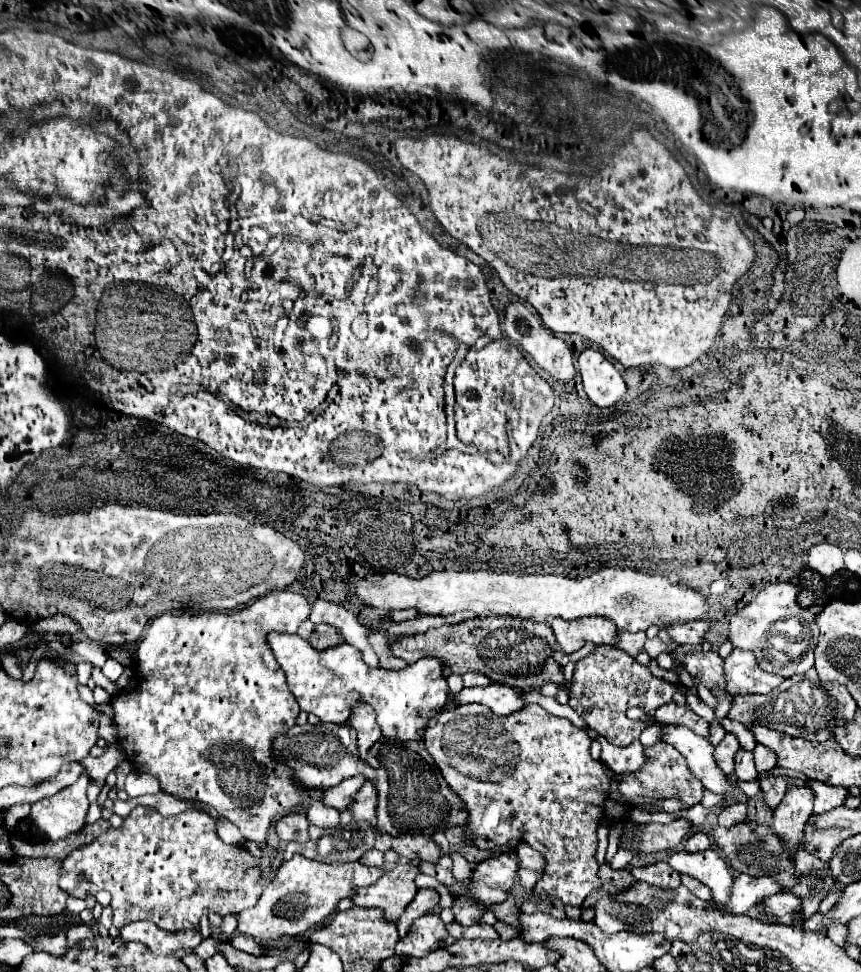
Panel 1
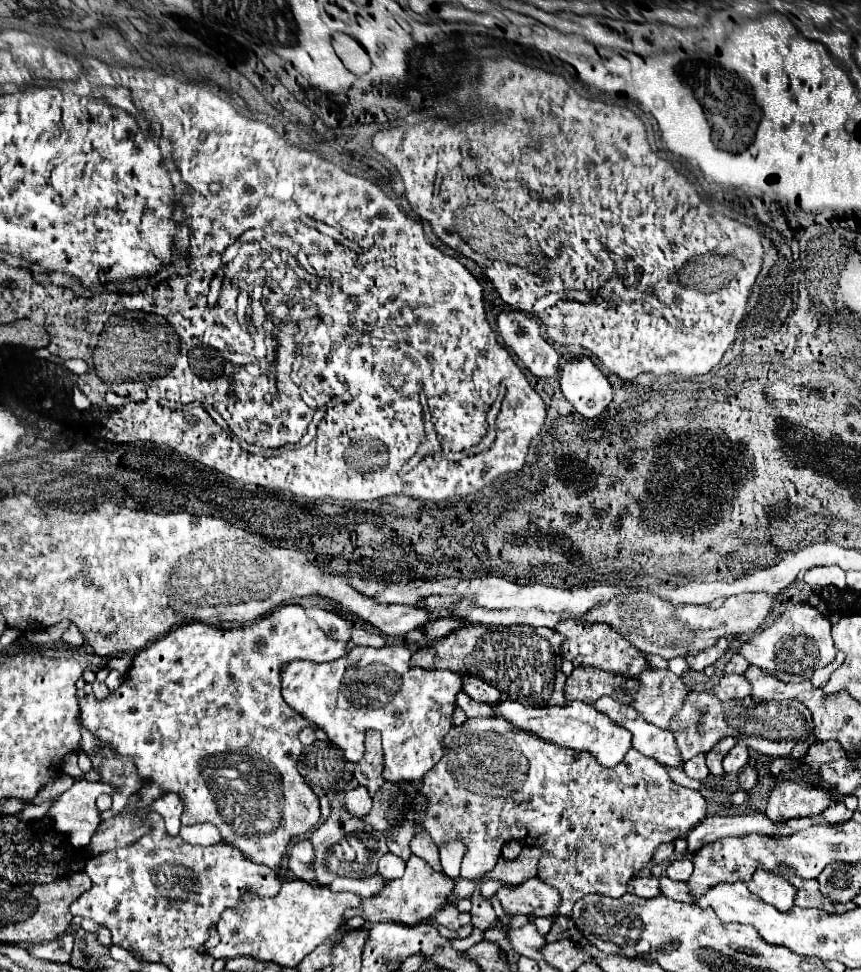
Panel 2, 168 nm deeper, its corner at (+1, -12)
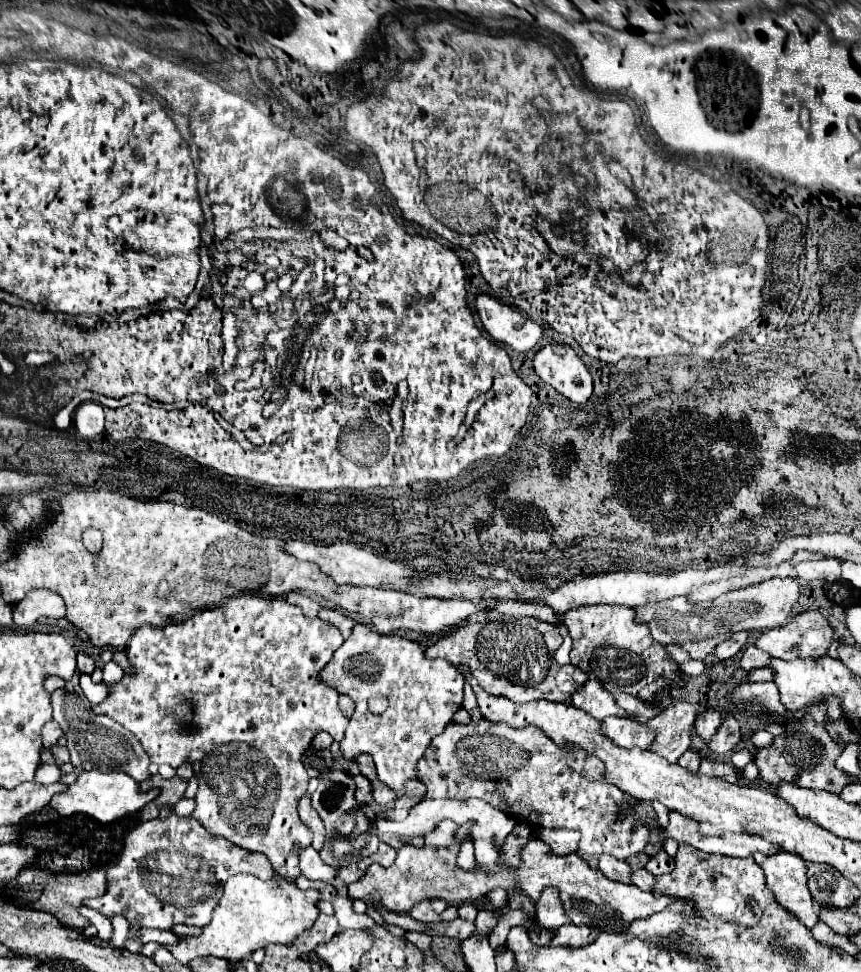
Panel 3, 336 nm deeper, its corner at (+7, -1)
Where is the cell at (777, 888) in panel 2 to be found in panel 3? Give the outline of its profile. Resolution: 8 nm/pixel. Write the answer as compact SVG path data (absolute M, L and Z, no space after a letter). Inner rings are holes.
M781 851L773 857L755 853L753 859L763 869L767 879L767 889L773 891L775 901L793 913L807 929L813 929L813 925L819 921L817 909L813 917L813 899L807 889L807 869L801 857Z

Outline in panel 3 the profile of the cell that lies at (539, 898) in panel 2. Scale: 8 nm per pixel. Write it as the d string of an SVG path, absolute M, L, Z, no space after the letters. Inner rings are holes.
M545 887L539 901L535 903L535 923L545 929L559 929L567 923L565 911L561 907L555 887Z

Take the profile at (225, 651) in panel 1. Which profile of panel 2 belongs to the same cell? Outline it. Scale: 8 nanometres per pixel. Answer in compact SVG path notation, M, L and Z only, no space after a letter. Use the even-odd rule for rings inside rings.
M297 604L279 606L269 616L255 620L253 624L247 624L241 628L215 628L215 626L209 626L205 622L195 622L195 624L189 622L185 626L171 630L165 638L159 638L151 646L141 650L133 658L133 664L131 664L129 672L123 676L121 686L117 690L113 690L107 698L97 700L95 694L83 696L79 700L81 718L89 730L93 730L103 742L111 742L119 754L133 756L137 770L145 780L159 784L163 790L177 792L177 794L185 796L185 810L183 810L183 818L181 818L181 822L185 826L209 822L209 824L219 828L221 838L225 842L233 844L235 848L239 848L241 852L251 856L255 862L271 866L271 868L281 868L281 862L283 862L283 856L287 854L289 842L293 838L307 834L309 830L313 830L319 824L319 798L307 786L305 778L297 772L297 760L303 752L303 744L299 742L299 732L303 728L311 726L311 722L307 722L299 712L293 712L293 708L283 700L283 696L281 696L281 666L289 664L293 660L333 662L333 660L339 660L341 656L345 656L345 652L347 652L347 642L327 638L327 634L323 634L323 630L319 630L319 626L315 626L315 620L311 620L305 614L305 610Z

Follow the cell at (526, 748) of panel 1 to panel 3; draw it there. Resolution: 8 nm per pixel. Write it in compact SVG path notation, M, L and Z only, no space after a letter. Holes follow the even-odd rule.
M489 719L455 723L451 721L445 731L433 737L425 755L417 763L417 779L425 785L425 799L483 799L495 809L511 815L517 821L539 827L567 827L581 831L577 855L599 871L599 855L609 853L615 859L629 859L645 849L651 827L631 813L621 815L627 793L605 779L605 765L599 757L589 755L581 747L557 745L539 727L529 725L515 729L507 723L493 723Z

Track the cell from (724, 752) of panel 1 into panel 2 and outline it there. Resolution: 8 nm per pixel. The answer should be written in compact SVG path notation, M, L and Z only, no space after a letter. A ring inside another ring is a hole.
M727 736L727 738L719 740L719 742L707 752L707 766L709 766L711 774L715 774L715 776L723 774L723 766L721 766L721 762L723 762L723 758L727 756L727 752L729 752L735 744L737 744L737 740L735 740L733 736Z

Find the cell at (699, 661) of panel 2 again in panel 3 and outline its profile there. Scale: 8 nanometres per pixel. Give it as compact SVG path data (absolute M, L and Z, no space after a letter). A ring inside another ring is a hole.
M739 631L739 633L735 633L733 637L729 637L727 641L719 643L719 645L715 647L713 655L715 655L717 659L729 659L729 657L733 657L733 655L745 645L745 641L747 641L747 631Z

